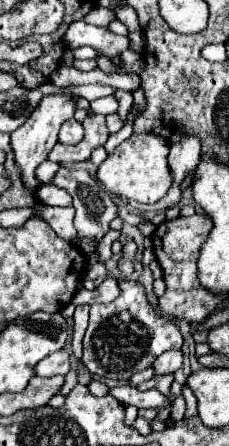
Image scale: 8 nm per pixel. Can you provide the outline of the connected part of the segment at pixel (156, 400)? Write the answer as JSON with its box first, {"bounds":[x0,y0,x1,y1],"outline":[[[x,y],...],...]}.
{"bounds":[111,387,171,423],"outline":[[[115,387],[115,389],[111,389],[111,395],[115,395],[125,405],[129,399],[129,403],[139,409],[143,409],[143,407],[157,409],[159,411],[157,419],[163,423],[169,421],[169,417],[171,417],[171,401],[165,401],[165,397],[161,397],[157,393],[157,389],[139,391],[137,387]]]}

